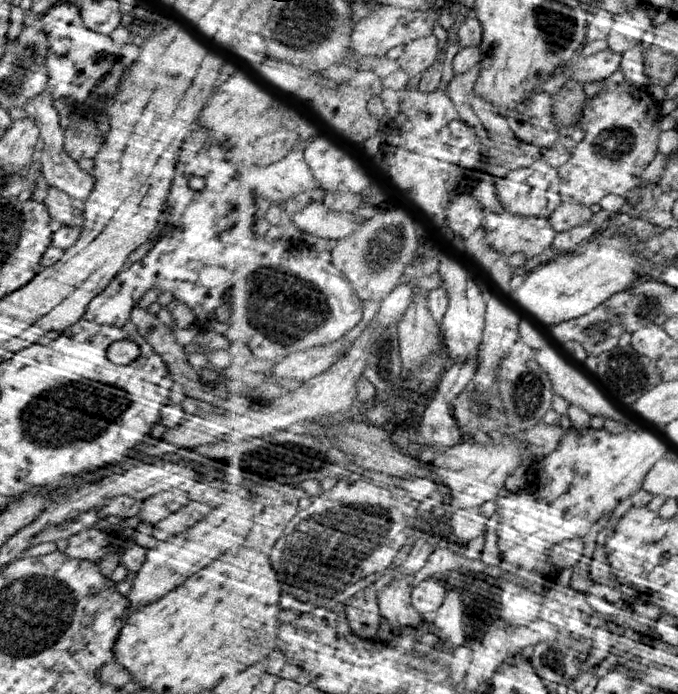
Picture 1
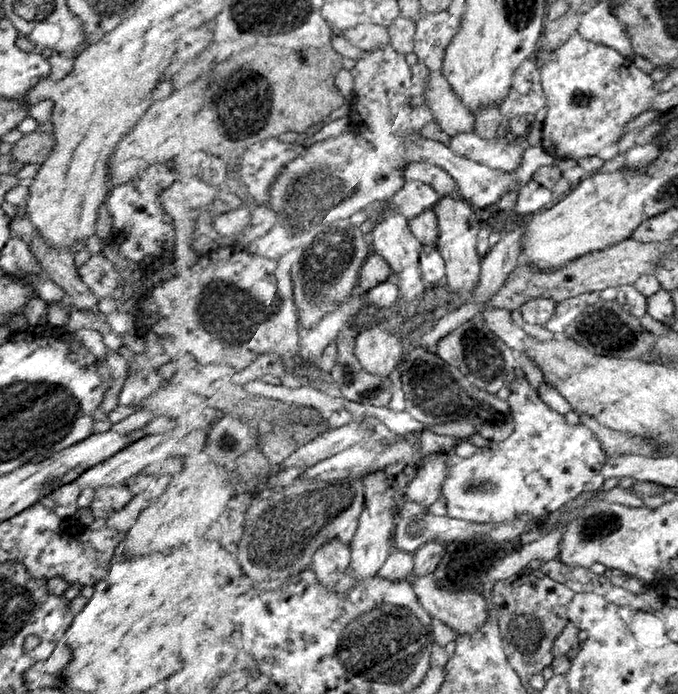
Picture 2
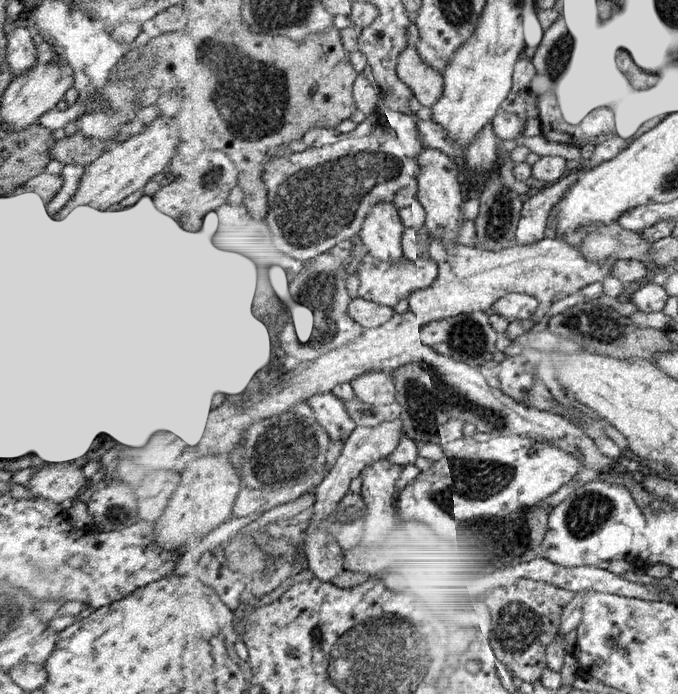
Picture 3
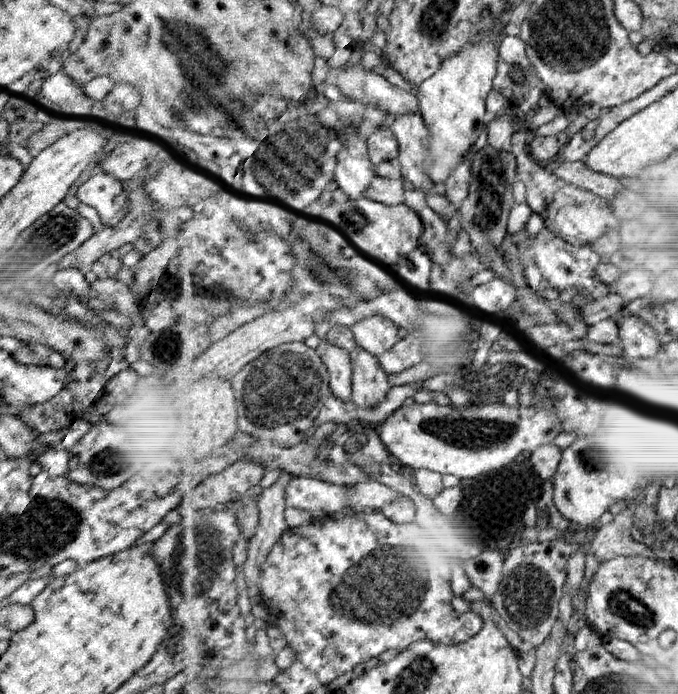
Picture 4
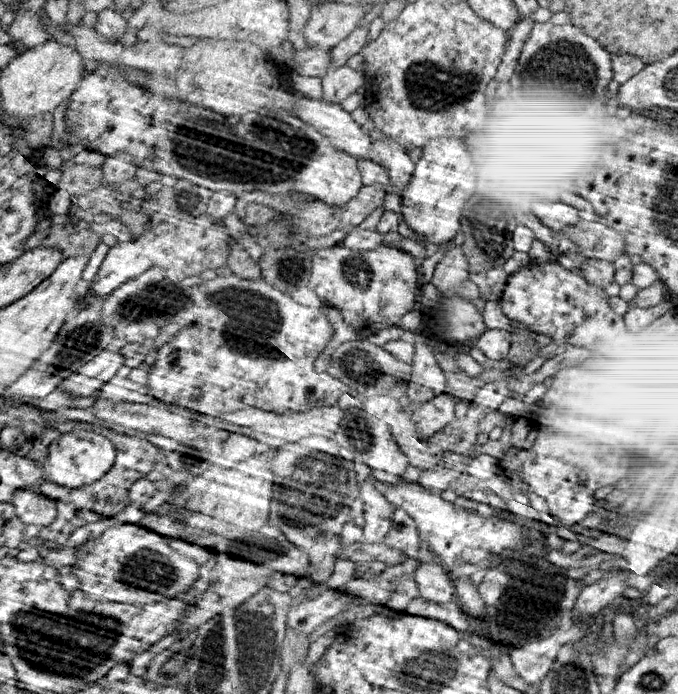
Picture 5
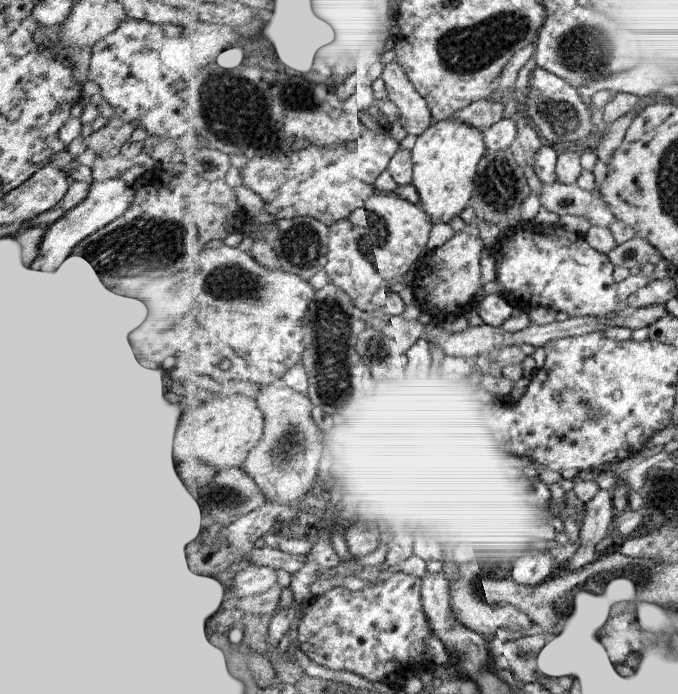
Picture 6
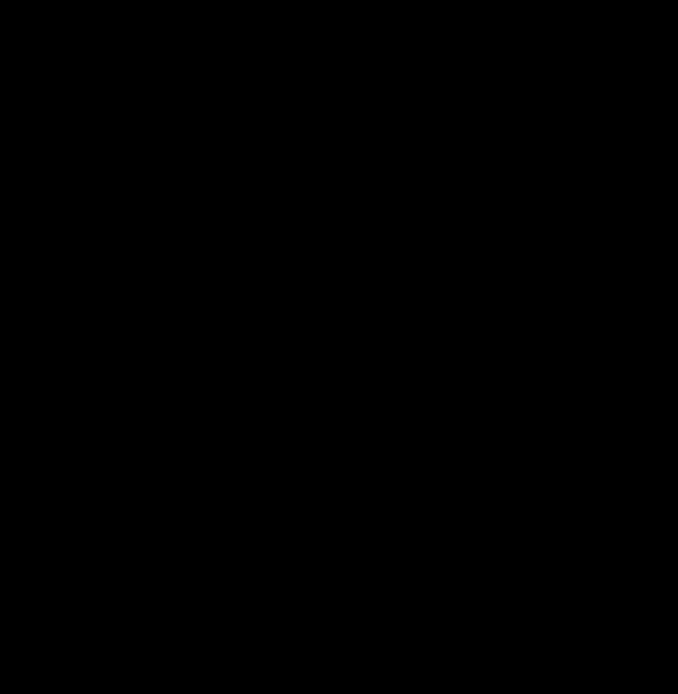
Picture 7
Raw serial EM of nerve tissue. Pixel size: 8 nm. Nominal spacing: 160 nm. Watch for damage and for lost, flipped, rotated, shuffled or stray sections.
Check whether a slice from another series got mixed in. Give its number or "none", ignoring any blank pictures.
none

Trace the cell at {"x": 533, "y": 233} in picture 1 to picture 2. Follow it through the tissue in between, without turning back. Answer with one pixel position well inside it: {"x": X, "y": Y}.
{"x": 338, "y": 182}

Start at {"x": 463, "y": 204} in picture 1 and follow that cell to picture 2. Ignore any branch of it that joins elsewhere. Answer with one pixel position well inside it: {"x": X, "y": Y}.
{"x": 438, "y": 177}

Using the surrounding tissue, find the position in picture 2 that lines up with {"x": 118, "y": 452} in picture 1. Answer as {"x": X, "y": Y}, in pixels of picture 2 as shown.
{"x": 66, "y": 456}

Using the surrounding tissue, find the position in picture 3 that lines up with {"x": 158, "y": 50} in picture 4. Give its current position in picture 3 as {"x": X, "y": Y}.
{"x": 196, "y": 68}

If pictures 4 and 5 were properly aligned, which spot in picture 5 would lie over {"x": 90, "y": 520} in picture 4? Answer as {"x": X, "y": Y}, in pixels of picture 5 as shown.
{"x": 130, "y": 628}

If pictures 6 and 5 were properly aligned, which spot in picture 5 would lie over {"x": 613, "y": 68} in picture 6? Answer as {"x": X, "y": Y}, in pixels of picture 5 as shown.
{"x": 588, "y": 92}

